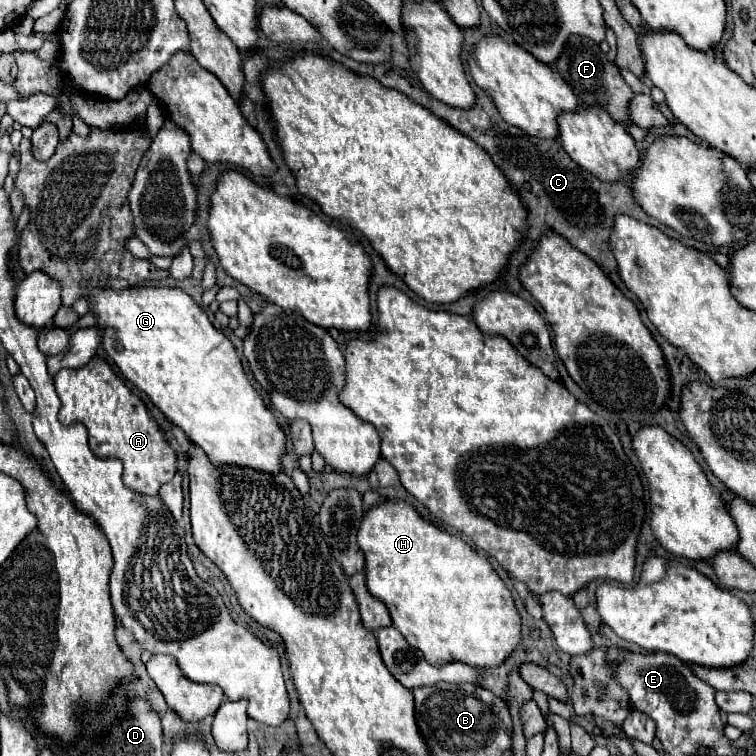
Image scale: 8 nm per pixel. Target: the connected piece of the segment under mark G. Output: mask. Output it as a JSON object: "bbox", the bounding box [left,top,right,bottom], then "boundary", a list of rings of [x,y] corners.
{"bbox":[88,287,286,475],"boundary":[[[132,287],[132,289],[120,289],[120,291],[96,291],[96,295],[88,295],[88,297],[92,299],[92,311],[98,315],[98,325],[104,329],[102,345],[104,345],[106,353],[112,357],[112,361],[118,365],[122,375],[128,381],[132,381],[138,389],[142,389],[152,399],[152,403],[174,425],[178,425],[192,439],[192,443],[196,443],[212,459],[214,465],[218,465],[218,467],[238,465],[238,467],[246,467],[246,469],[254,469],[254,471],[270,473],[270,475],[276,475],[282,471],[282,457],[286,455],[286,431],[282,429],[282,425],[278,423],[274,413],[266,407],[266,403],[264,403],[262,395],[256,391],[256,387],[250,383],[250,379],[242,367],[242,359],[236,353],[234,343],[210,323],[206,311],[194,299],[190,299],[188,293],[184,293],[182,289],[176,289],[176,287]]]}

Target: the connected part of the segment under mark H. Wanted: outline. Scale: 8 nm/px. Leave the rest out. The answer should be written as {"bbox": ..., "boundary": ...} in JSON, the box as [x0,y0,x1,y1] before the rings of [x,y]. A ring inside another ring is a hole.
{"bbox":[358,501,522,667],"boundary":[[[384,501],[366,511],[358,545],[366,555],[366,585],[370,593],[386,603],[392,625],[412,647],[424,653],[428,663],[440,667],[460,661],[470,667],[498,667],[518,647],[522,639],[522,617],[508,587],[486,557],[476,553],[460,537],[424,521],[406,501]]]}

